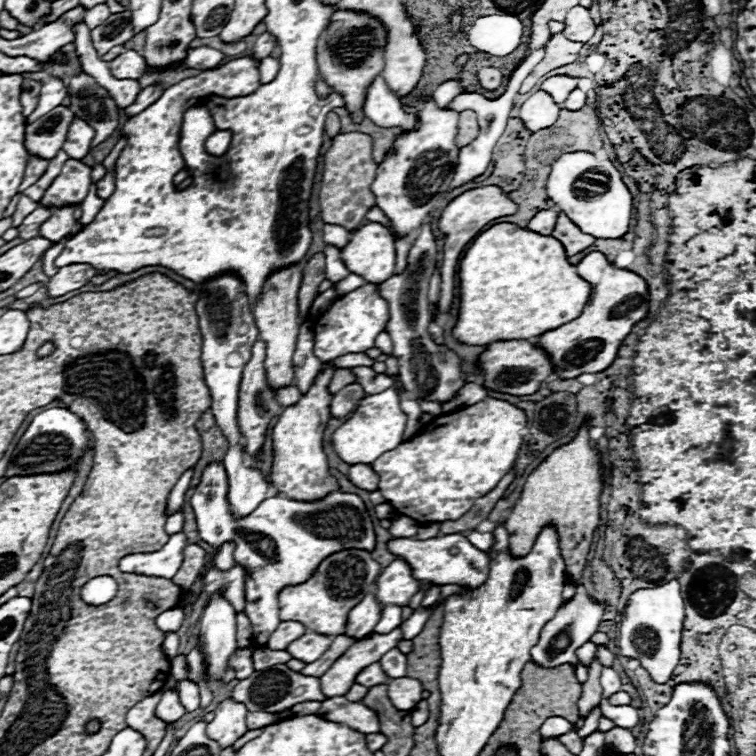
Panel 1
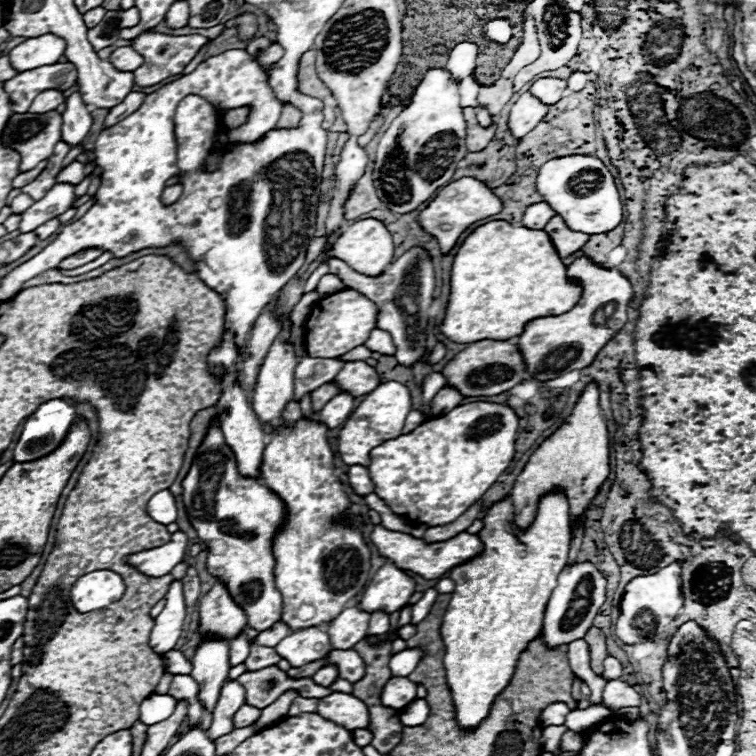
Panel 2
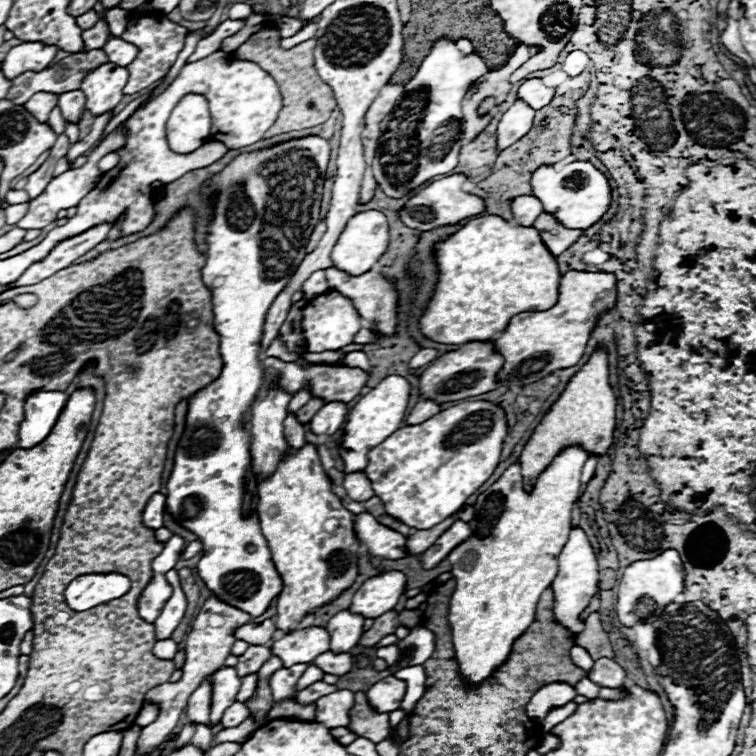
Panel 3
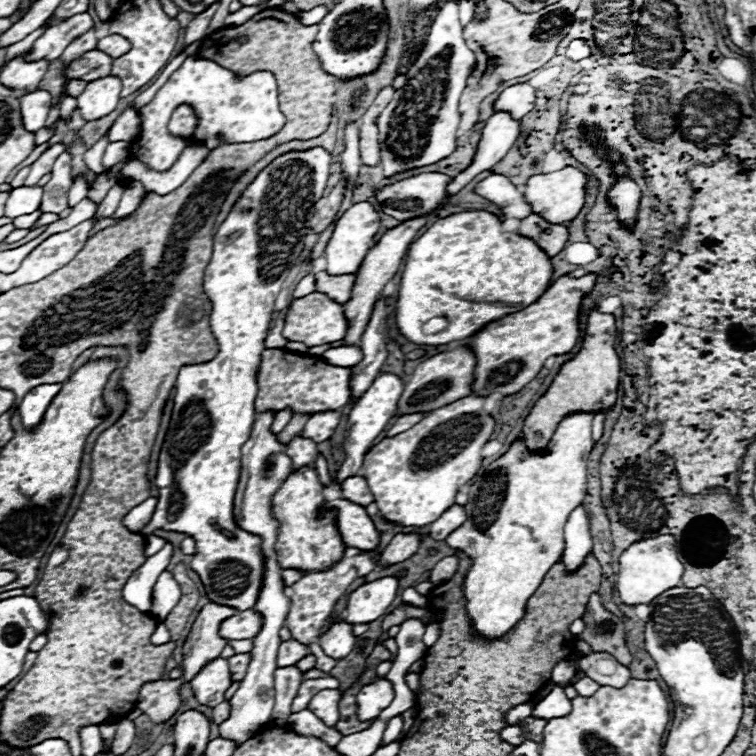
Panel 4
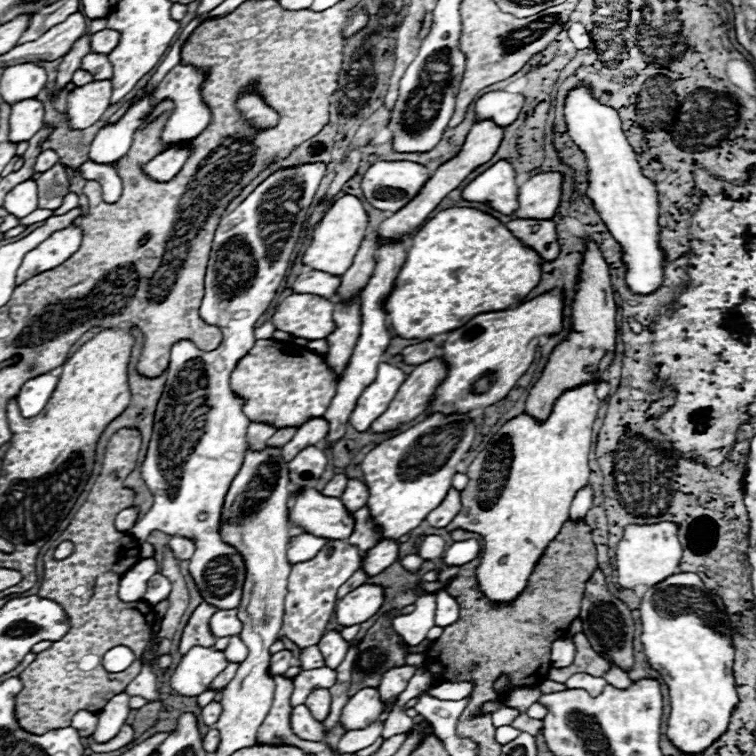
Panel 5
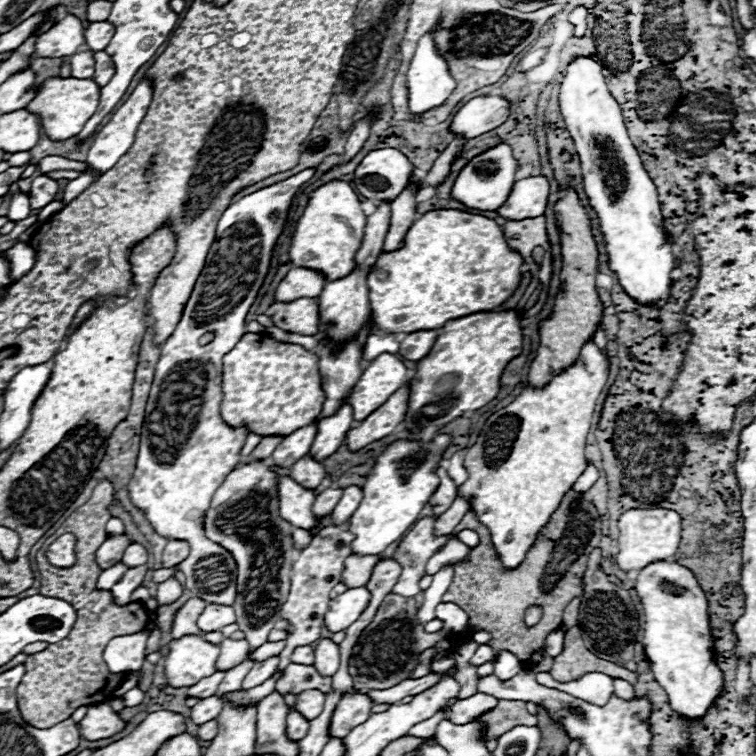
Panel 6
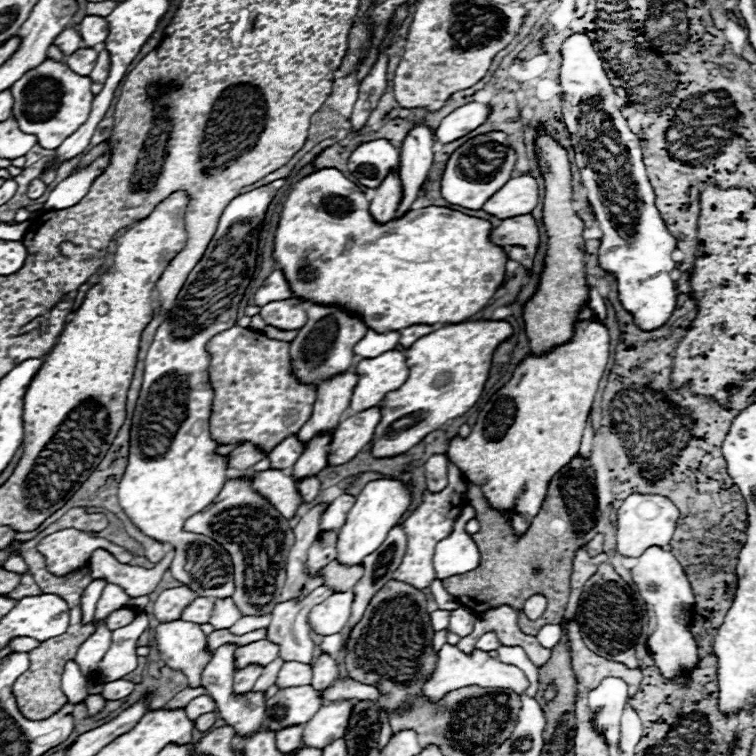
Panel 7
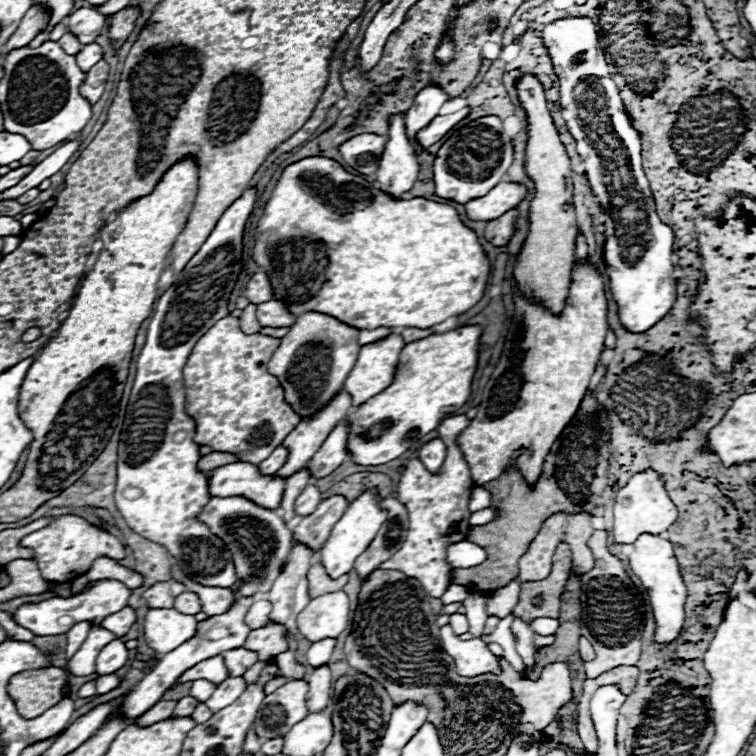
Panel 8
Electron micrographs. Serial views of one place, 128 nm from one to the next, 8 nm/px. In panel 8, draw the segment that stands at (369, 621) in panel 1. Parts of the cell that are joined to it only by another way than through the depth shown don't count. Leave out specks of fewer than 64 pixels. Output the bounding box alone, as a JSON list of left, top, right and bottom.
[308,664,332,712]

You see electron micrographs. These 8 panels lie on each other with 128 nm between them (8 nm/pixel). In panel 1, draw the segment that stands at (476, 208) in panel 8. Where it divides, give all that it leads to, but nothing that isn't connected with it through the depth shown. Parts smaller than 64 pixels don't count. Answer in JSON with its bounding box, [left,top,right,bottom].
[546,152,634,238]

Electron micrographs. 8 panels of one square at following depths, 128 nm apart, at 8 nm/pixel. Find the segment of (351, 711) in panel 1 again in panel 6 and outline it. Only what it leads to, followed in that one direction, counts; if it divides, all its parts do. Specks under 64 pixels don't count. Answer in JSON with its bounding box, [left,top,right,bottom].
[296,690,324,720]

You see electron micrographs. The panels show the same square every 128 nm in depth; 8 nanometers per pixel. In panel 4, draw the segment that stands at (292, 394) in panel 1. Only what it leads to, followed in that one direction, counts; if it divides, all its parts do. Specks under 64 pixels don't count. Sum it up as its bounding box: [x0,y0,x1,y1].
[288,434,318,468]

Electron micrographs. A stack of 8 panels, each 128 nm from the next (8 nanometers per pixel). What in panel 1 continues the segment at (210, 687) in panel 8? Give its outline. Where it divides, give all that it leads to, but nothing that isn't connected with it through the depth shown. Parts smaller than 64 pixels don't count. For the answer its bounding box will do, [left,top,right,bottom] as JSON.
[206,698,248,748]

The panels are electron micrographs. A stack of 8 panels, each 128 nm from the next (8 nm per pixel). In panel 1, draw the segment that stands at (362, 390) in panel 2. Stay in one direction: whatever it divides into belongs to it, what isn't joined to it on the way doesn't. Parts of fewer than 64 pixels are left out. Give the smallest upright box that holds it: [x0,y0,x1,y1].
[352,366,394,394]

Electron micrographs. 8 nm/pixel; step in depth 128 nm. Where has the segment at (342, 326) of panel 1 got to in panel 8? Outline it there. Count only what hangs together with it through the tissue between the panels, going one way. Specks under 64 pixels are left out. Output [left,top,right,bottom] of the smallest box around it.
[258,300,296,328]

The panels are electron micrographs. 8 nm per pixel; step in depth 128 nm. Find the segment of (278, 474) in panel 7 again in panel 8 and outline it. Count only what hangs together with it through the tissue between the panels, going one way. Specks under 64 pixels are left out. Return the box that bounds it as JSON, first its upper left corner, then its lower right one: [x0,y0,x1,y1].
[210,462,286,508]

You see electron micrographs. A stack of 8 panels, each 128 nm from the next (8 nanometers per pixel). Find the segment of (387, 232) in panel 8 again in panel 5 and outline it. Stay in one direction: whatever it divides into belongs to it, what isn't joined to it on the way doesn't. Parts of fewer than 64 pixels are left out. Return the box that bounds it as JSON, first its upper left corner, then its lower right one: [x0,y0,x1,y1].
[302,194,542,340]

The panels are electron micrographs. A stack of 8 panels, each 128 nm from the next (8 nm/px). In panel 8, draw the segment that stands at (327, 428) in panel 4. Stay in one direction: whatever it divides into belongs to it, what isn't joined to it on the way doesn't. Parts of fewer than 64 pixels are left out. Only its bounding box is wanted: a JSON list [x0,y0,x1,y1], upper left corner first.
[258,446,290,474]

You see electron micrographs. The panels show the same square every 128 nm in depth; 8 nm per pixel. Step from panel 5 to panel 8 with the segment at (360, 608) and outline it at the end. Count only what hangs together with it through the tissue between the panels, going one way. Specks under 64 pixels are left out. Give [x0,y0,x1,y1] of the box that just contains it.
[296,592,350,642]

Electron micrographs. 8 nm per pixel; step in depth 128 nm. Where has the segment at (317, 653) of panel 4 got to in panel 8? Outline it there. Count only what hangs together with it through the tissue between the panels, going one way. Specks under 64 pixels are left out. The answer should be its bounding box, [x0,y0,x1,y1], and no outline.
[244,620,290,662]

